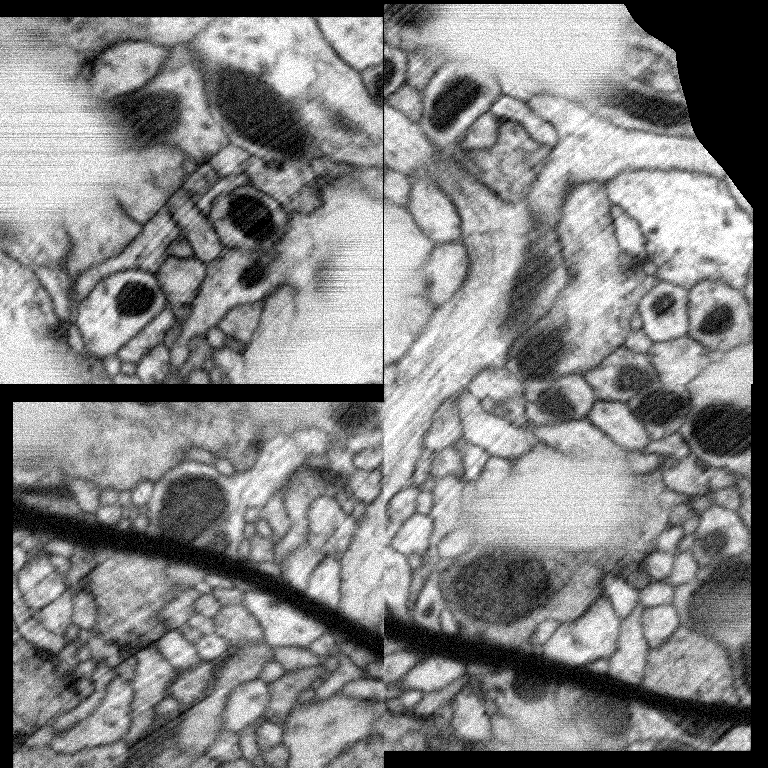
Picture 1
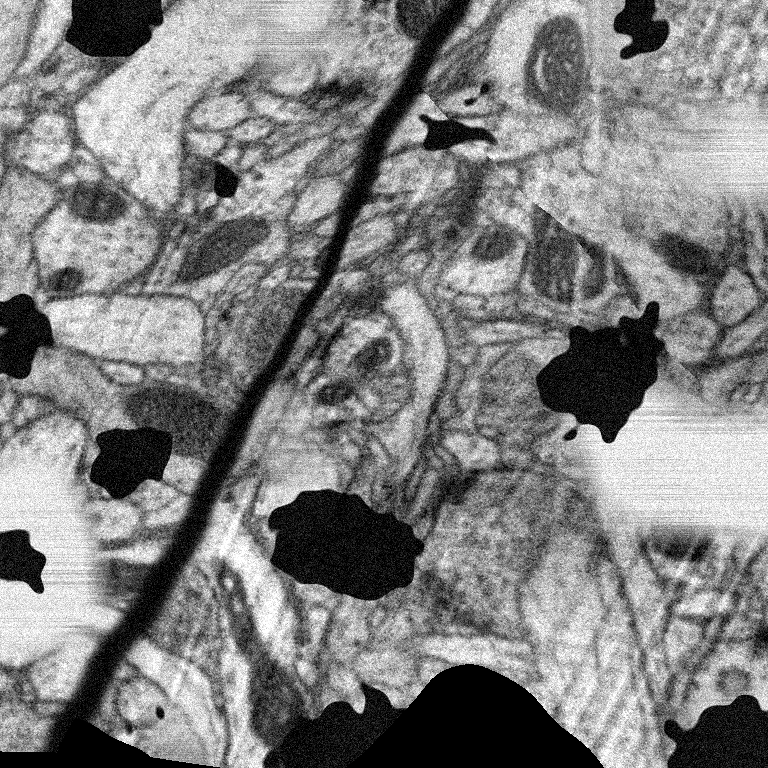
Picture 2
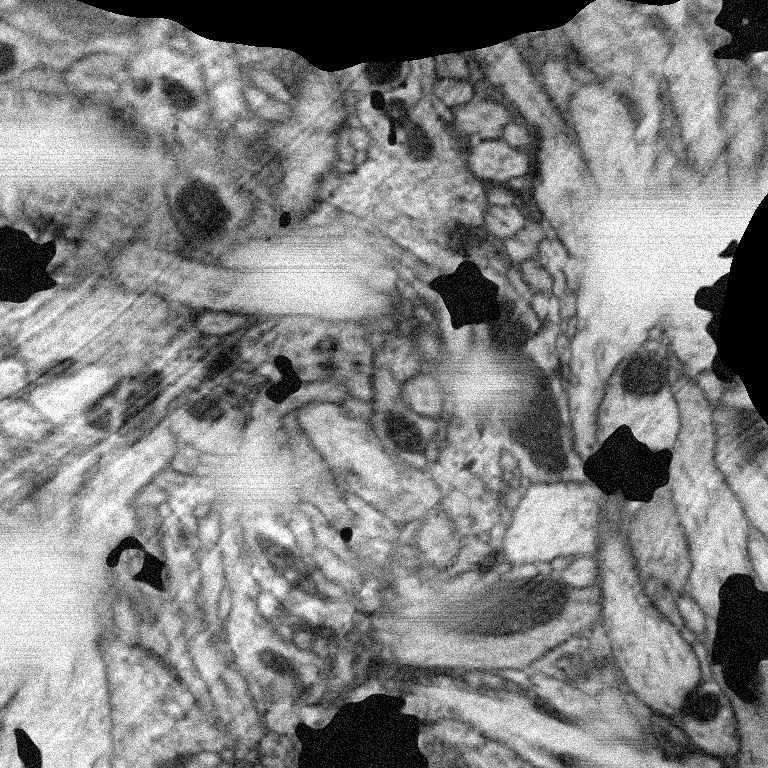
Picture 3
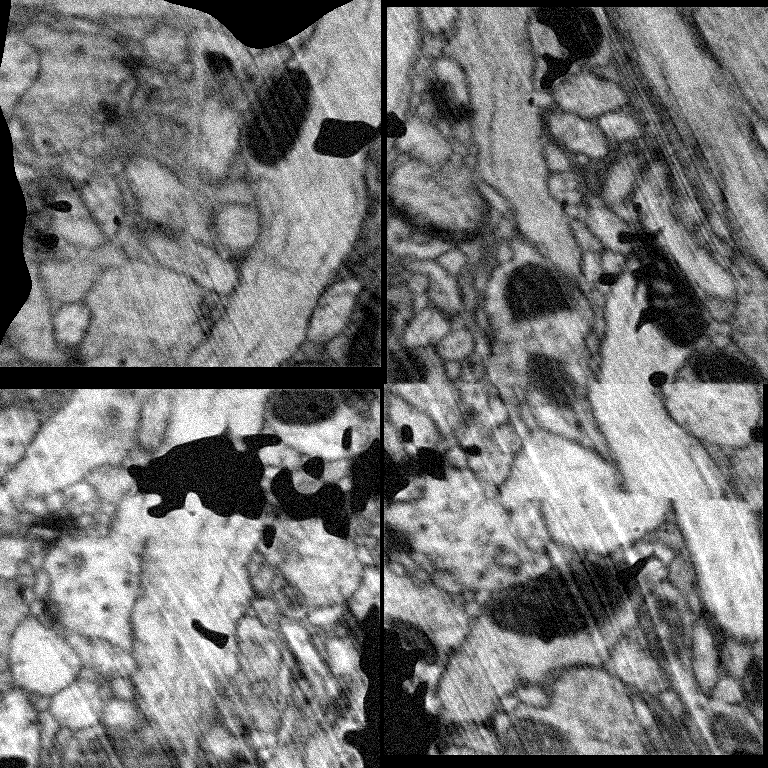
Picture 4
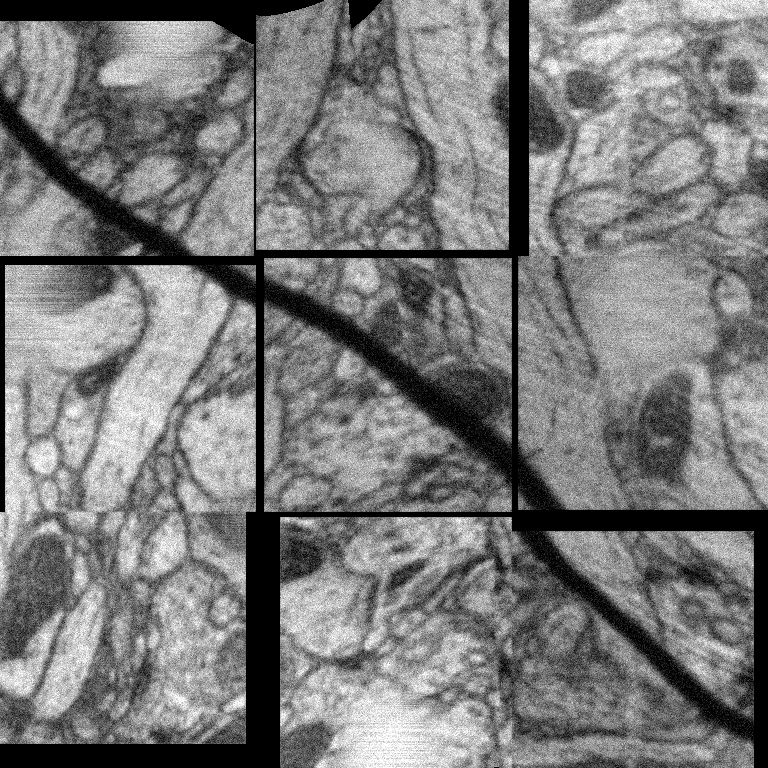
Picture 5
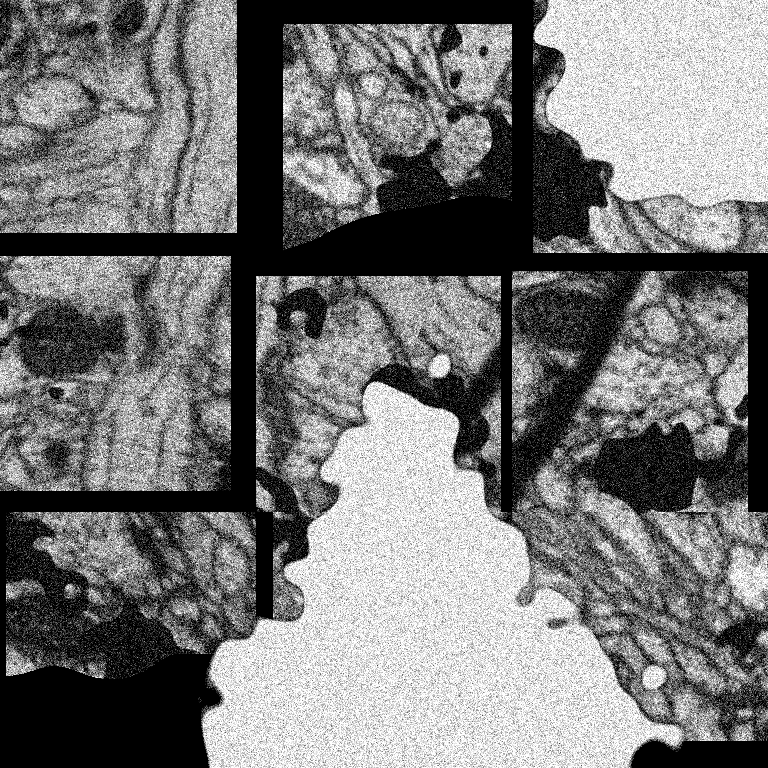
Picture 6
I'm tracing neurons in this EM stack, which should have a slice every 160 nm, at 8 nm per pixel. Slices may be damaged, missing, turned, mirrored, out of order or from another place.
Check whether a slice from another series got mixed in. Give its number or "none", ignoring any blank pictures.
1

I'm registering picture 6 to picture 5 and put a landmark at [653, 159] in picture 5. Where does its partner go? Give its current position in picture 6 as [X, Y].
[86, 97]

